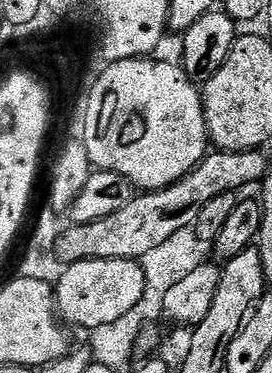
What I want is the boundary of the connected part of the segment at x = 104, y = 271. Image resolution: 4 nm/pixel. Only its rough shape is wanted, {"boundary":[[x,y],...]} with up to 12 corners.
{"boundary":[[133,258],[70,263],[54,283],[64,323],[84,332],[137,307]]}

